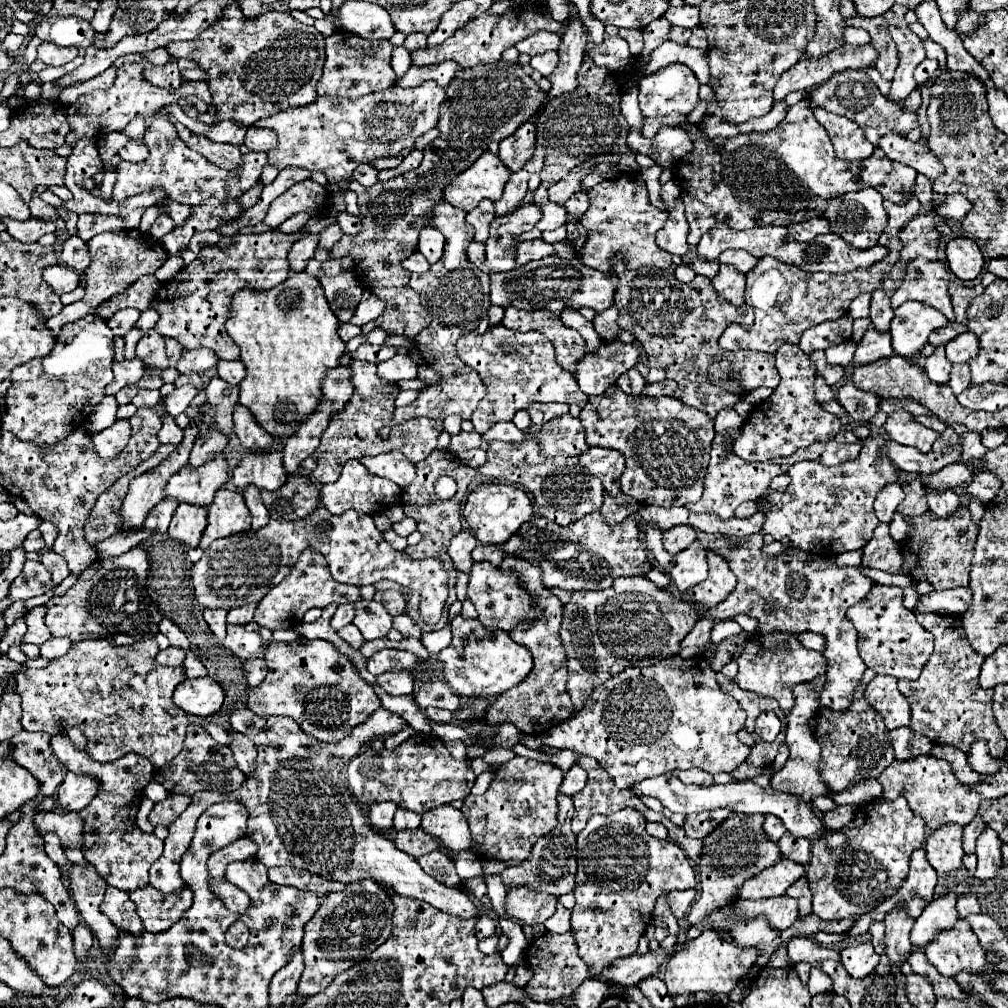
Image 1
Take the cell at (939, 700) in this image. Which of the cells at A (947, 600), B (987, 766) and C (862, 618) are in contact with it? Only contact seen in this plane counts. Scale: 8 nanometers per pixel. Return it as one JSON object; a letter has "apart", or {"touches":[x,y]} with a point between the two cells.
{"A":{"touches":[933,612]},"B":{"touches":[987,747]},"C":{"touches":[925,629]}}

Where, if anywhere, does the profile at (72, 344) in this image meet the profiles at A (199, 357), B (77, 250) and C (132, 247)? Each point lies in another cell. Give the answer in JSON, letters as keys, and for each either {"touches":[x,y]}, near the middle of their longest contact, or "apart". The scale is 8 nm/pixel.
{"A":"apart","B":"apart","C":{"touches":[74,320]}}

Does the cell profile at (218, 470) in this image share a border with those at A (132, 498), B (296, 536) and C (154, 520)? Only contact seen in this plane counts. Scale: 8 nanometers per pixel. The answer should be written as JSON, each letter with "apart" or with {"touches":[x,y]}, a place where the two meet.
{"A":{"touches":[170,477]},"B":"apart","C":{"touches":[174,498]}}

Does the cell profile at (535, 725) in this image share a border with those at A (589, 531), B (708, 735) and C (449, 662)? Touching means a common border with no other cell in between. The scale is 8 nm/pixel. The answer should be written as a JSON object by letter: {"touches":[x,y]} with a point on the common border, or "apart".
{"A":{"touches":[535,563]},"B":{"touches":[557,724]},"C":{"touches":[530,669]}}

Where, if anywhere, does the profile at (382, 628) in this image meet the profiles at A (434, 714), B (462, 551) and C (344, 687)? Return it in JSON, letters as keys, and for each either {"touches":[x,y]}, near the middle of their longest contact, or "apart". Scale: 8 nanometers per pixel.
{"A":"apart","B":"apart","C":"apart"}

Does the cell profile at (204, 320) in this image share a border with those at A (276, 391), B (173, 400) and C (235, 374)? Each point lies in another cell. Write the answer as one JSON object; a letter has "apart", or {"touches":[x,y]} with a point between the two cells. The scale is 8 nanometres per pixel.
{"A":{"touches":[231,306]},"B":"apart","C":{"touches":[228,360]}}

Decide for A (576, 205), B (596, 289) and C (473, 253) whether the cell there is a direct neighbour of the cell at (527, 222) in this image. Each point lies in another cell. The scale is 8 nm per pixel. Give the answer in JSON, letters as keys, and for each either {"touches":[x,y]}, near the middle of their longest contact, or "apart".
{"A":"apart","B":{"touches":[502,271]},"C":{"touches":[484,255]}}

